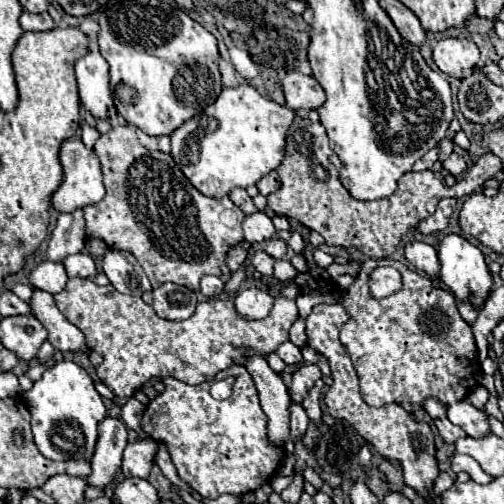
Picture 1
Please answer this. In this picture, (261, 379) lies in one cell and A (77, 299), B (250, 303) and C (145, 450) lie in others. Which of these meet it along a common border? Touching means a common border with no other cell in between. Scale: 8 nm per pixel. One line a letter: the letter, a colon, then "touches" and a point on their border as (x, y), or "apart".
A: touches (253, 353)
B: apart
C: apart

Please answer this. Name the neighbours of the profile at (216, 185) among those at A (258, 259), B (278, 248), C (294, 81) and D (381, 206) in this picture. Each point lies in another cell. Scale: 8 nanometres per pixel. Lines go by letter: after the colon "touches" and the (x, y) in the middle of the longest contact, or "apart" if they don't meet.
A: apart
B: apart
C: touches (290, 108)
D: touches (285, 143)

